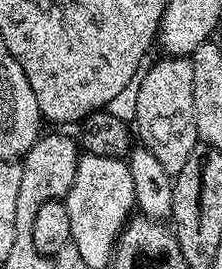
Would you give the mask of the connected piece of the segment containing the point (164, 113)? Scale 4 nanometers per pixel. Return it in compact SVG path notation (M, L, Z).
M165 56L162 59L162 62L155 63L149 71L146 69L136 83L137 99L133 102L133 110L137 126L135 122L134 125L138 139L139 136L141 138L140 143L157 158L169 175L175 176L181 172L187 159L189 159L189 154L199 143L198 128L195 125L195 95L191 80L193 77L193 63L188 57Z

